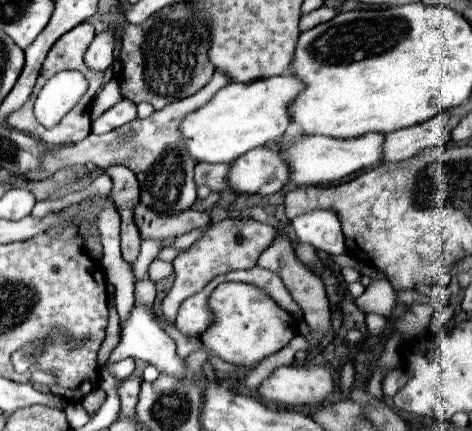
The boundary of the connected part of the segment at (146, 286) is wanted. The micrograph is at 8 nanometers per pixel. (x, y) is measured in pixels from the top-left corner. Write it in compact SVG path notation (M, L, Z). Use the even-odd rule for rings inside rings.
M151 280L139 282L137 288L135 288L135 300L139 300L141 304L147 304L147 306L153 306L153 300L155 300L155 284Z

